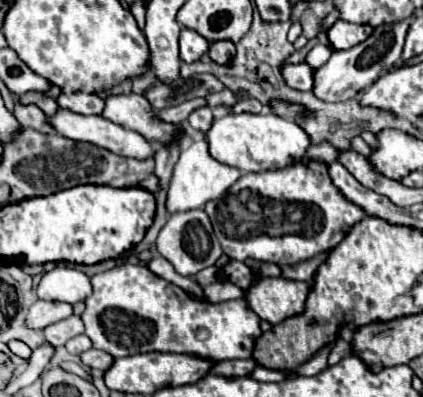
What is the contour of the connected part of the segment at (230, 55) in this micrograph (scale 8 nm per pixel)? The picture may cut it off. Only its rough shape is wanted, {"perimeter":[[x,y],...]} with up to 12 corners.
{"perimeter":[[230,40],[212,42],[210,58],[230,64],[236,48]]}

